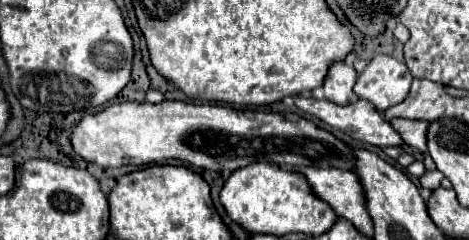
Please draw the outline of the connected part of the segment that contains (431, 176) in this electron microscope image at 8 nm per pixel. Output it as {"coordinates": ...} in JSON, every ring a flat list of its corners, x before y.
{"coordinates":[[427,171,423,177,421,177,421,187,425,189,437,189,443,181,443,173,441,171]]}

